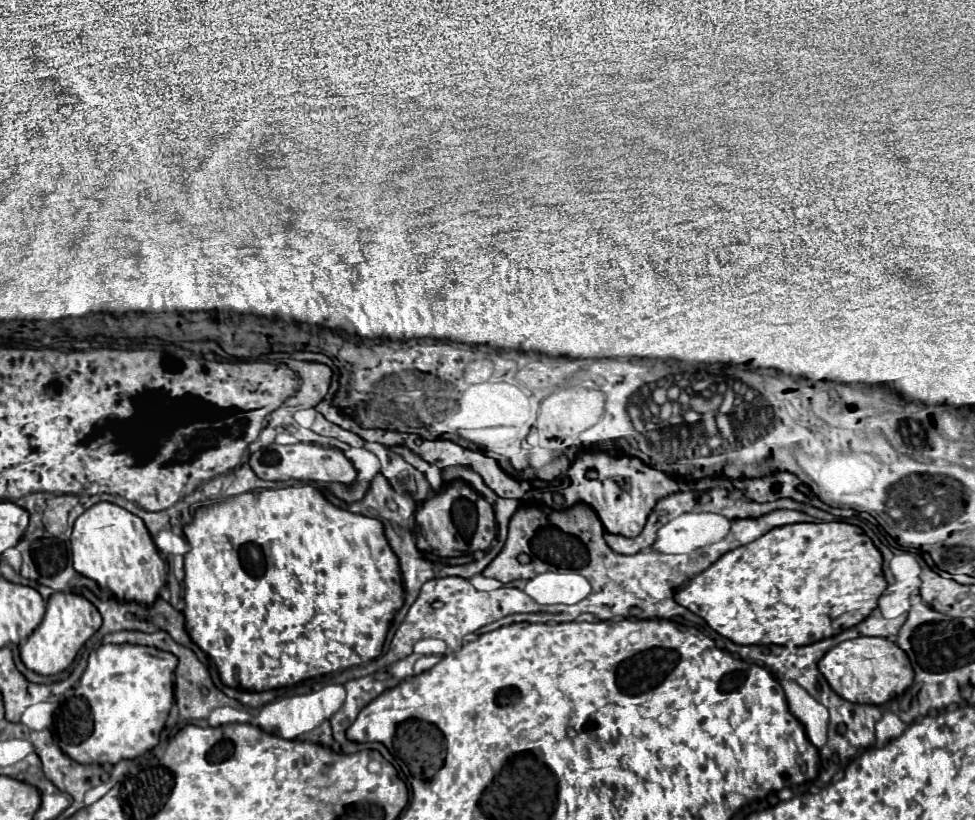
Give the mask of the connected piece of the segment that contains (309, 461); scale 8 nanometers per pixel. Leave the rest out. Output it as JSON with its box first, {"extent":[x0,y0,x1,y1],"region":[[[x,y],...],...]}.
{"extent":[250,445,356,485],"region":[[[282,445],[282,453],[276,451],[276,447],[264,447],[250,455],[250,467],[260,479],[266,481],[288,481],[288,479],[300,479],[300,481],[338,481],[344,485],[350,485],[356,479],[356,469],[352,463],[344,457],[340,449],[332,447],[318,447],[318,445]]]}

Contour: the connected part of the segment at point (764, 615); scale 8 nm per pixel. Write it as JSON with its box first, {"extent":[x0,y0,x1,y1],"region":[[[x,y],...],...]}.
{"extent":[676,523,886,645],"region":[[[796,523],[768,531],[760,539],[722,555],[676,593],[676,601],[700,615],[716,633],[738,645],[810,645],[864,621],[886,589],[882,555],[856,525]]]}

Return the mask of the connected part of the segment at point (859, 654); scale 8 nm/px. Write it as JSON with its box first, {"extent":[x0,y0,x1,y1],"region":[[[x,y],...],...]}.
{"extent":[818,637,914,705],"region":[[[856,637],[842,641],[820,659],[818,669],[826,677],[830,687],[852,703],[884,705],[904,693],[914,679],[908,655],[894,641],[884,637]]]}

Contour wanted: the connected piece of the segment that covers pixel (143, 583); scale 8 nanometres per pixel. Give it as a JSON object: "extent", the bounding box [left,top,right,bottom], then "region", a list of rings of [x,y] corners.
{"extent":[70,501,166,605],"region":[[[100,501],[76,519],[70,541],[74,569],[80,575],[94,579],[100,587],[108,587],[122,601],[138,601],[142,605],[156,601],[158,589],[164,585],[166,565],[140,517],[114,503]]]}

